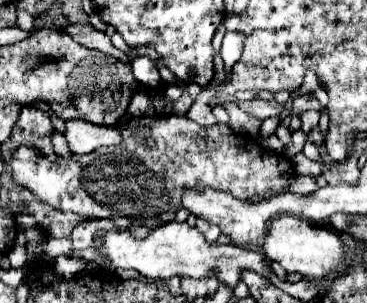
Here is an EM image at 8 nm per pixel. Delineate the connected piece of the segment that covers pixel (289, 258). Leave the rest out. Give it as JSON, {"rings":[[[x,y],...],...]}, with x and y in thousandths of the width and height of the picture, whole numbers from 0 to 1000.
{"rings":[[[763,710],[741,743],[730,743],[730,782],[719,789],[719,842],[736,861],[763,868],[785,901],[823,901],[834,921],[877,927],[894,908],[910,908],[926,894],[926,861],[954,855],[954,842],[937,835],[937,815],[926,802],[926,782],[877,749],[856,743],[850,729],[823,729],[817,716],[785,716]]]}

